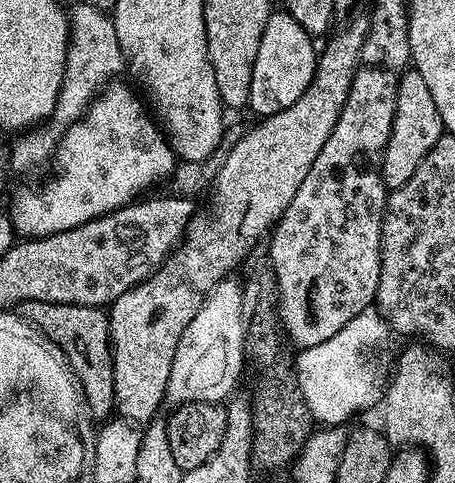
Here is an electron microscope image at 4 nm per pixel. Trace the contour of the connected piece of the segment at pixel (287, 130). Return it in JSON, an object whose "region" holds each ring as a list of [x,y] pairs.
{"region":[[[355,18],[348,26],[337,30],[326,39],[327,47],[318,51],[313,80],[309,88],[305,88],[305,92],[297,96],[295,103],[281,112],[260,117],[256,121],[259,123],[252,130],[244,129],[243,135],[228,152],[225,162],[216,172],[209,190],[211,203],[208,204],[207,211],[204,214],[203,211],[196,213],[191,219],[182,242],[145,281],[129,288],[129,292],[117,296],[117,300],[111,303],[109,317],[115,404],[118,413],[128,422],[147,424],[158,415],[155,413],[158,412],[159,405],[164,405],[167,397],[169,372],[173,368],[173,356],[181,340],[181,332],[189,328],[189,320],[197,316],[201,304],[216,284],[224,278],[232,277],[240,269],[253,246],[268,237],[269,231],[285,212],[285,208],[293,204],[293,196],[297,196],[301,180],[309,176],[309,168],[313,168],[317,152],[325,148],[325,140],[329,140],[329,132],[333,132],[333,124],[337,124],[337,116],[341,116],[341,108],[345,108],[345,100],[353,84],[361,44],[367,31],[367,18]]]}

